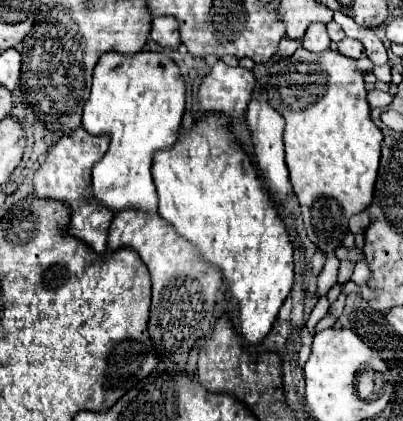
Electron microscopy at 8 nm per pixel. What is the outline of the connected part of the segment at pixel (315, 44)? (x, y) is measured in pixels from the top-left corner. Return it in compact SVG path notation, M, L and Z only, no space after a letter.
M312 23L306 29L306 35L302 37L302 47L312 51L312 53L322 53L324 49L328 49L330 37L326 33L326 25L324 23Z

